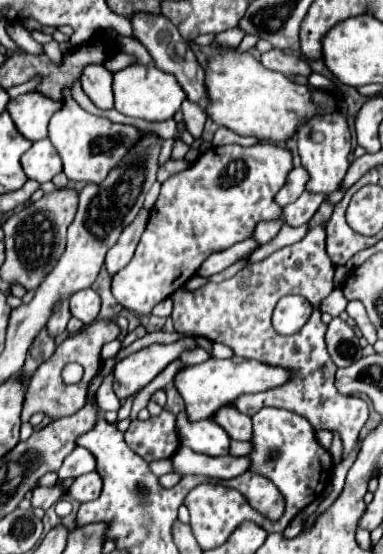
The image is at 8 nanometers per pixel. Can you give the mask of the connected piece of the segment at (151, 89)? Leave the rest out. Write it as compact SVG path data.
M131 65L113 73L113 93L115 93L115 109L119 113L139 117L145 121L171 119L185 99L185 91L179 87L177 79L171 73L157 69L155 65Z

